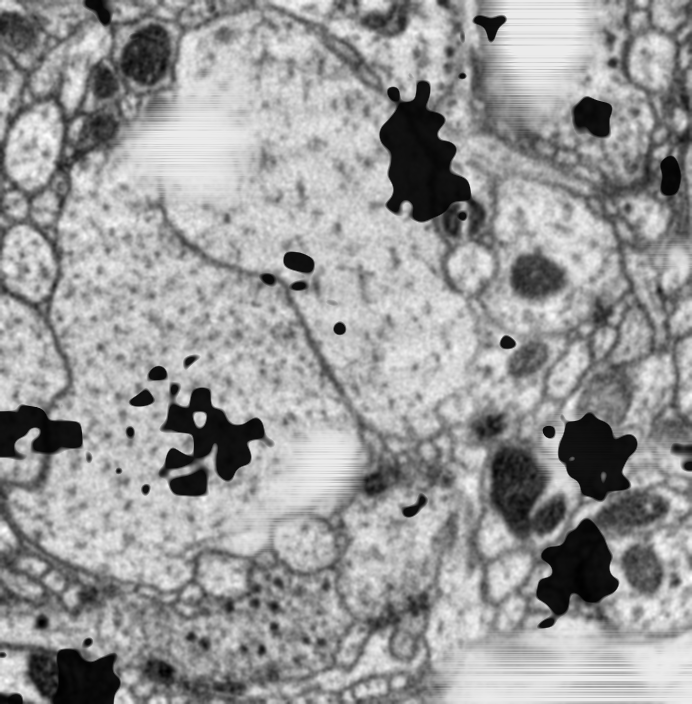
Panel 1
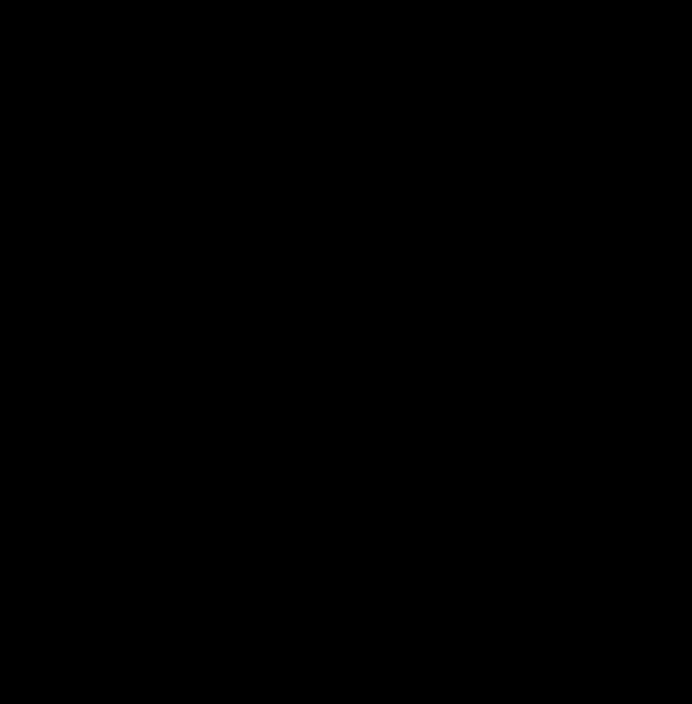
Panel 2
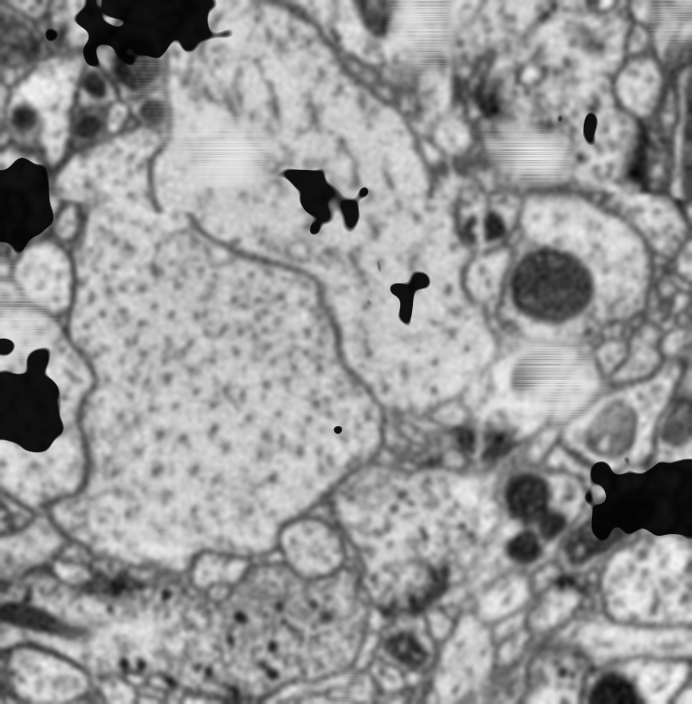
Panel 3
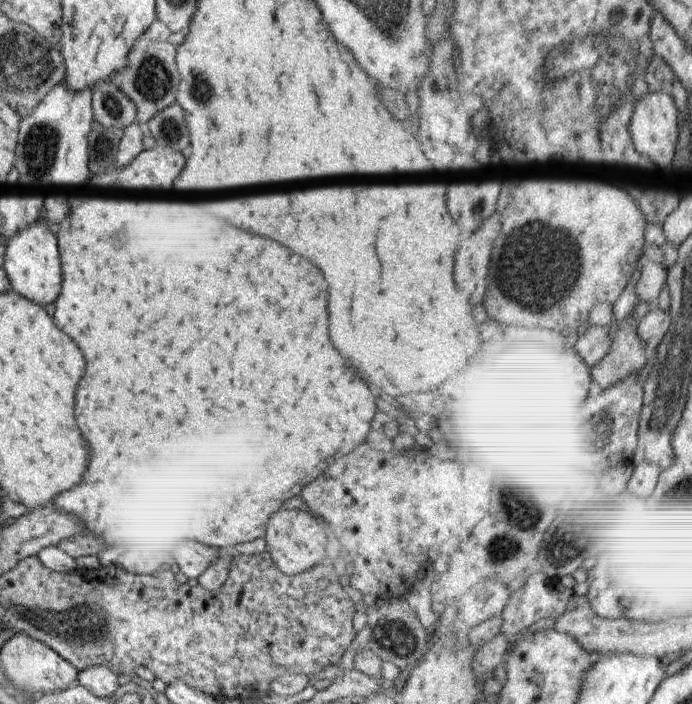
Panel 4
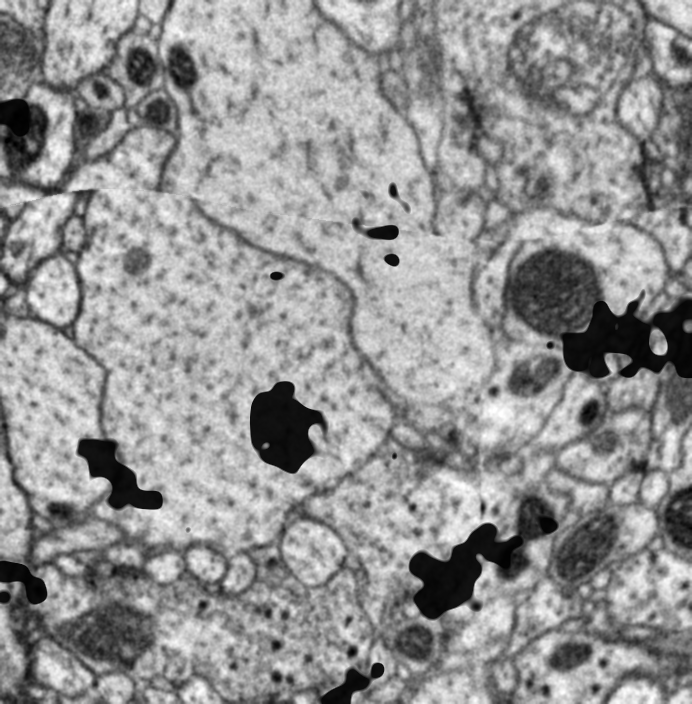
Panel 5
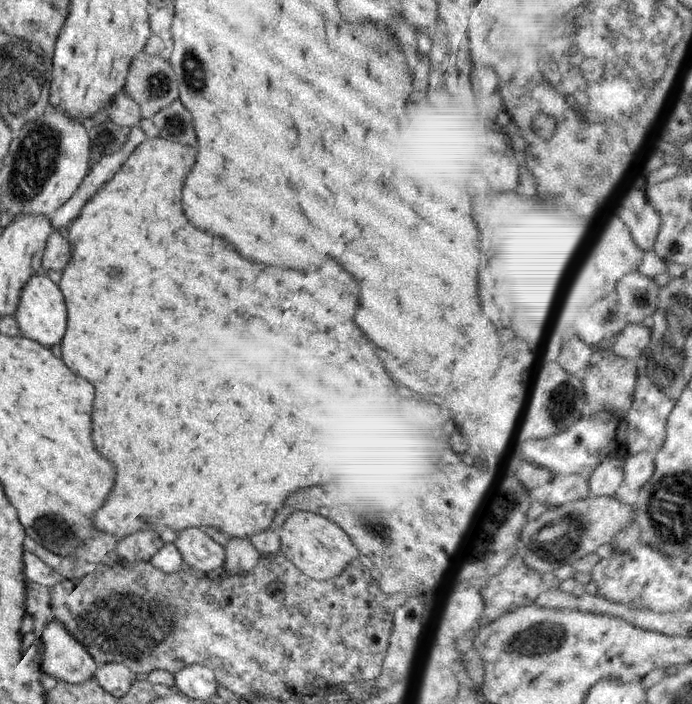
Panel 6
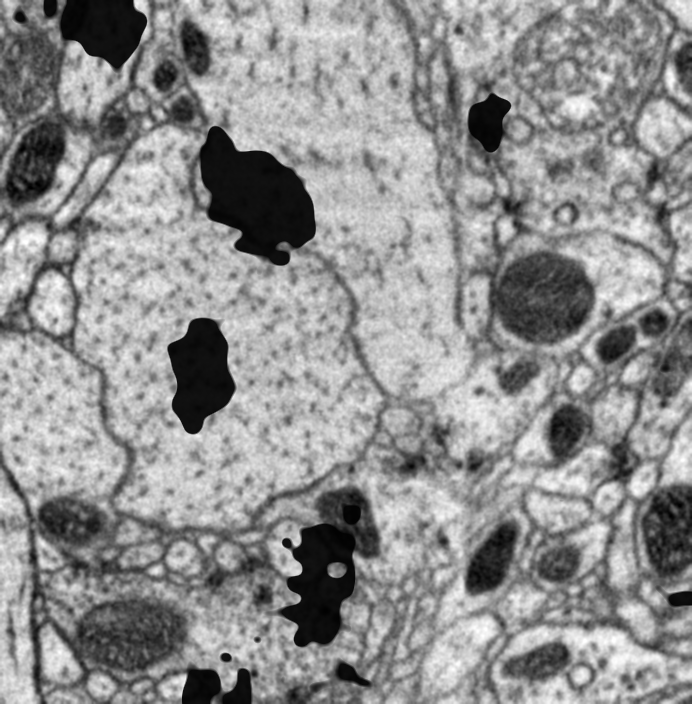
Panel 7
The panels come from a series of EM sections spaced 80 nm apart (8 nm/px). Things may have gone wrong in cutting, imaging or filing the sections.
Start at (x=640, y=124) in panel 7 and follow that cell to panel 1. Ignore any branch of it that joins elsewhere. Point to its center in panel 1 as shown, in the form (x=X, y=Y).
(x=652, y=60)

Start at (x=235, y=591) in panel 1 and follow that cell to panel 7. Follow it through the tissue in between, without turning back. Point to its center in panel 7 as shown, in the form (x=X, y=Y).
(x=182, y=557)

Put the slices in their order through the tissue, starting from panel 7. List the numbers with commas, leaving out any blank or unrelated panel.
7, 6, 5, 4, 3, 1

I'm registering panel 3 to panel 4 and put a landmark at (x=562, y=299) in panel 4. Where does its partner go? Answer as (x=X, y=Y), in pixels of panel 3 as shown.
(x=577, y=320)

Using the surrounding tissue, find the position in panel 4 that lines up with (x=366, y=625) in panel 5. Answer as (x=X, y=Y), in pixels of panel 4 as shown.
(x=350, y=617)

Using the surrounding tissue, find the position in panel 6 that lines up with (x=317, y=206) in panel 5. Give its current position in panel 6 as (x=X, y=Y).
(x=331, y=220)

